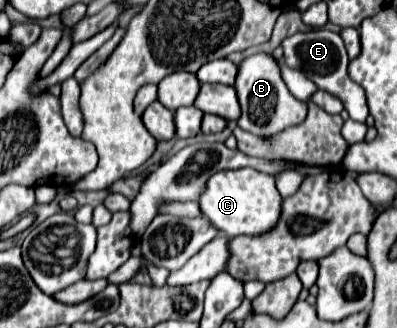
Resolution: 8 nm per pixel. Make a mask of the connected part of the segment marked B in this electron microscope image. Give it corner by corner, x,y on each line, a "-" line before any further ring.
270,54
248,56
238,68
234,88
236,88
238,100
240,100
240,108
242,108
238,126
250,134
256,134
260,138
272,138
278,132
300,124
306,118
306,102
296,100
290,94
290,90
286,88
284,80
280,76
278,64

